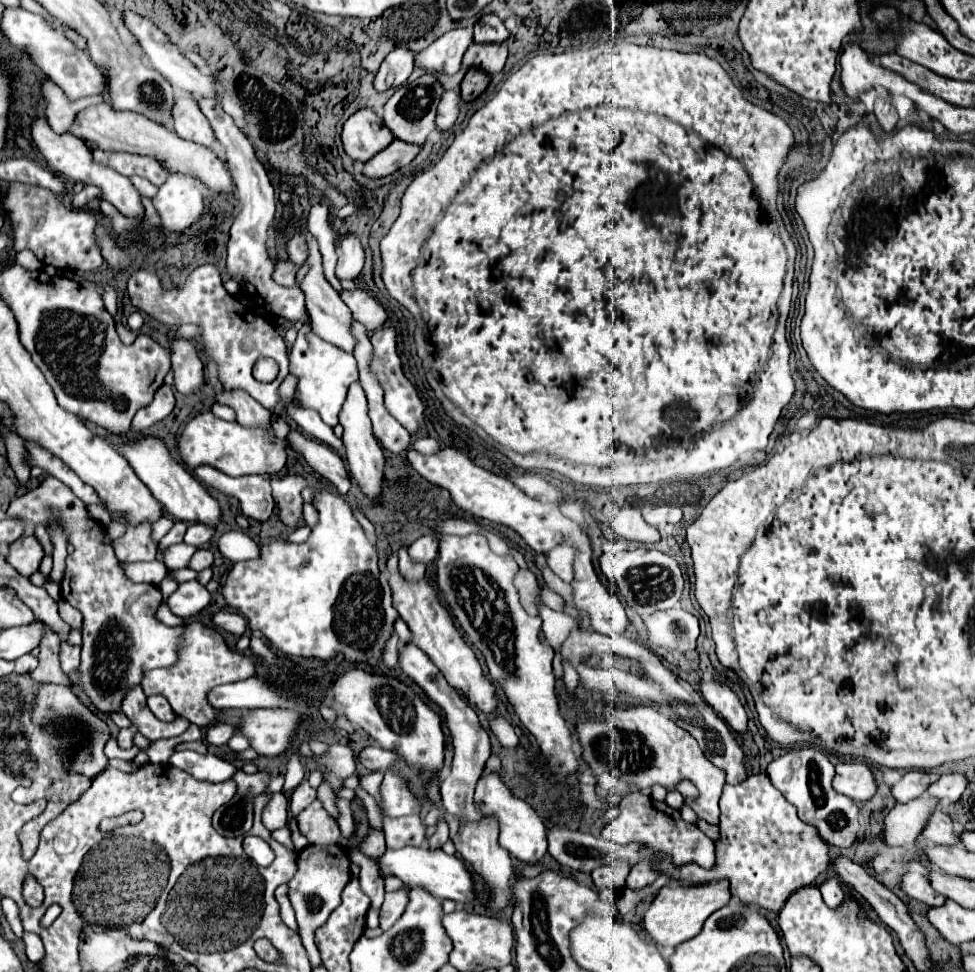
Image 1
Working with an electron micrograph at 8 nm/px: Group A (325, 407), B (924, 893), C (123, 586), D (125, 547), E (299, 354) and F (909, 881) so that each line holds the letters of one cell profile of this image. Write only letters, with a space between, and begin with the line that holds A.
A E
B F
C
D

